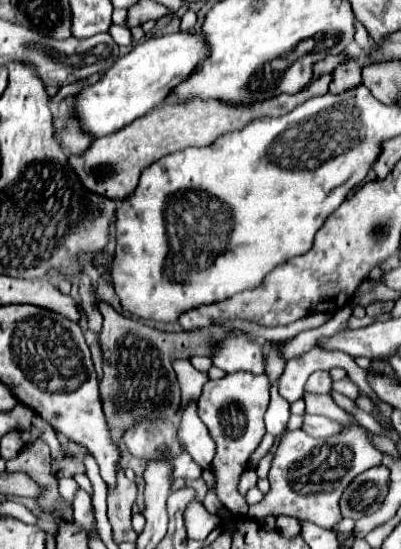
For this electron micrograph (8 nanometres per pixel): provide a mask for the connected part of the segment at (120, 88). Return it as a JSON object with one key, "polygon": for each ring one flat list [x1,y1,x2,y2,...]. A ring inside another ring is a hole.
{"polygon":[[169,33,137,43,125,57,121,57,97,83,85,87,75,97,75,111,81,127,93,137,103,137,143,117,177,87,209,57,209,45,201,33]]}

